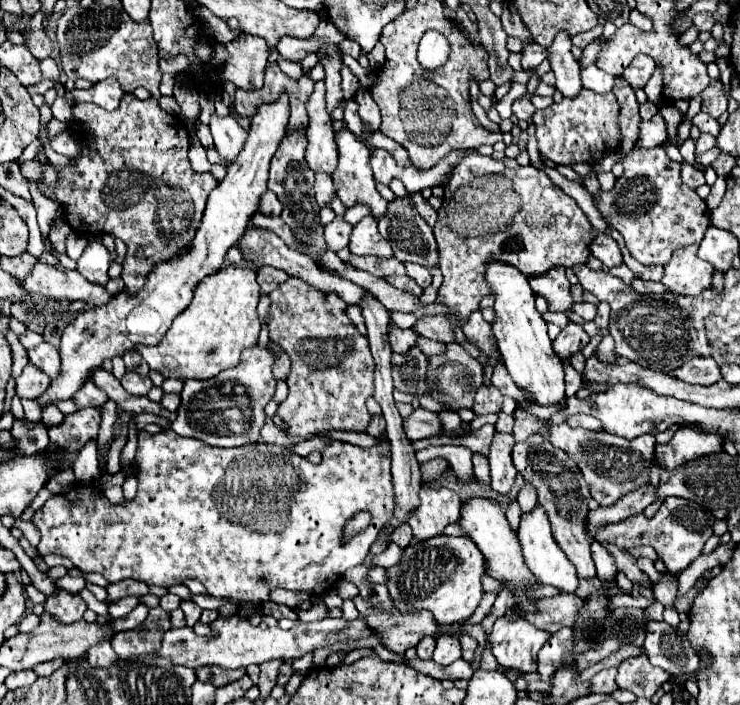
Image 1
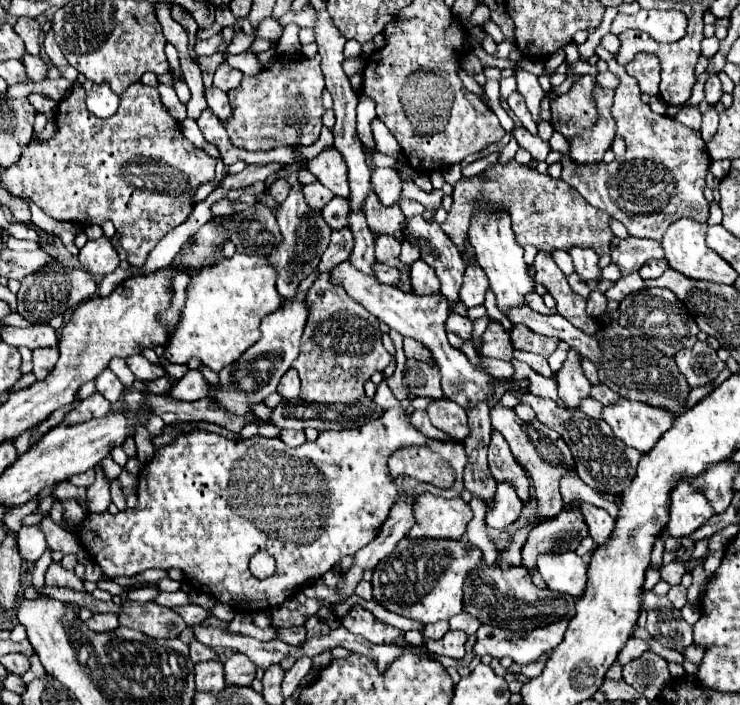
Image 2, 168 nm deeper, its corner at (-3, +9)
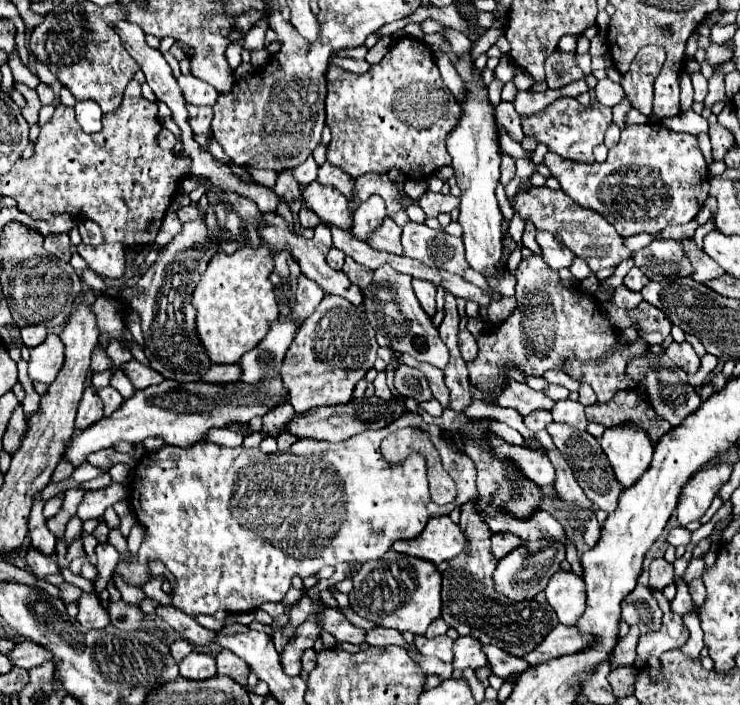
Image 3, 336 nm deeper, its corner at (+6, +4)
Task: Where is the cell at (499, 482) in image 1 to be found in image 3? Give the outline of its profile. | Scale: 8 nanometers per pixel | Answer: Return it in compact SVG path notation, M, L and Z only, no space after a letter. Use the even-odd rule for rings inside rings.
M499 533L491 537L491 555L495 555L495 559L503 559L503 555L511 553L515 547L519 547L519 543L523 543L517 535L513 533Z

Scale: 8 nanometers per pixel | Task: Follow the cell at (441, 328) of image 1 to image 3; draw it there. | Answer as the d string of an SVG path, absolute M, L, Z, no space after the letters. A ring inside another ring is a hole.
M461 329L461 331L459 331L459 347L461 347L461 355L463 355L463 359L465 359L467 363L473 361L475 355L479 353L477 341L475 341L475 337L473 337L467 329Z

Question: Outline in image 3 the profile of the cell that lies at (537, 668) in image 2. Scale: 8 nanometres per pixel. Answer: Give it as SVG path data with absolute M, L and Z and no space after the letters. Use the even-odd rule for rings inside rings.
M483 645L483 653L487 655L487 661L493 669L493 673L501 679L507 679L511 673L521 673L527 669L527 661L525 659L519 659L519 657L513 657L505 651L501 651L499 647L495 645Z

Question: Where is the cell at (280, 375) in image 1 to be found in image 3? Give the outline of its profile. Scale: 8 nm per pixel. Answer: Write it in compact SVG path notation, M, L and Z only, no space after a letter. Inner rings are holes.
M283 403L269 411L263 417L263 427L261 427L261 437L279 437L283 433L283 427L291 423L291 415L295 415L291 403Z

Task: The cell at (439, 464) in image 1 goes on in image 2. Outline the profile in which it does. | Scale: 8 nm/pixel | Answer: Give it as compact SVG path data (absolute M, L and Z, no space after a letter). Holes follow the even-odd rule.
M400 406L388 408L380 418L370 420L360 428L324 430L316 442L306 442L298 448L286 446L280 438L254 436L234 442L206 430L190 430L174 438L170 444L154 450L152 460L142 468L138 478L136 508L128 508L118 514L86 514L80 526L70 526L64 518L62 502L54 500L48 516L64 530L76 534L90 558L112 578L136 576L148 568L176 568L184 572L186 580L196 590L212 594L218 602L230 604L234 610L260 612L280 606L308 580L322 578L344 556L356 554L356 550L364 548L378 534L400 492L414 498L418 498L420 492L432 492L446 499L461 497L464 488L462 472L466 462L468 458L460 442L440 442L422 436L408 418L404 420L404 408ZM414 444L426 444L454 466L456 482L452 488L436 488L416 478L392 478L388 474L388 458L400 450L400 446ZM326 524L330 524L330 530L320 530ZM258 550L268 550L268 554L276 558L274 580L258 580L250 574L248 558Z

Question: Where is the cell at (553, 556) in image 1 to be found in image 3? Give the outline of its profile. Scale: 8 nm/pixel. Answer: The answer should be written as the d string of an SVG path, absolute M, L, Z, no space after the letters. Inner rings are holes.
M557 571L547 589L547 603L555 609L559 623L567 627L575 627L579 615L585 611L585 583L575 573Z

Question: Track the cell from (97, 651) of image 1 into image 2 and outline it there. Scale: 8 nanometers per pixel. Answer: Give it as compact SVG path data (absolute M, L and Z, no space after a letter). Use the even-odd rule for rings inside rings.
M94 614L86 624L88 624L88 628L92 628L98 634L108 632L108 630L116 630L116 626L120 626L116 614Z

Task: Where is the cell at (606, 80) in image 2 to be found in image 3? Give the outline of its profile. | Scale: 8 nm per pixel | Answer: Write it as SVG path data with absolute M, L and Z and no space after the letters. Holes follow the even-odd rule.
M603 79L603 81L599 81L597 87L595 87L595 97L597 97L597 101L599 101L601 105L605 105L605 107L615 107L615 105L619 105L619 103L623 101L625 93L623 93L623 87L621 87L619 83L613 83L613 81L609 81L609 79Z

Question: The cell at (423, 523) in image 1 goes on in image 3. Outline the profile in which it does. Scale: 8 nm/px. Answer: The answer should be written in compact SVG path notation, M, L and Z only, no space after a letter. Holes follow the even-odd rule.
M443 515L431 519L417 539L395 543L393 551L441 565L443 561L457 557L463 551L463 547L465 537L459 525L455 525L447 515Z

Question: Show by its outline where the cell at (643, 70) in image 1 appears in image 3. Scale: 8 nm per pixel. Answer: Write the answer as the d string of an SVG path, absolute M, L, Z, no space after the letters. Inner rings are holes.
M657 45L643 47L631 63L627 75L623 75L623 89L633 109L643 113L645 117L651 115L653 107L653 81L659 69L665 63L665 51Z

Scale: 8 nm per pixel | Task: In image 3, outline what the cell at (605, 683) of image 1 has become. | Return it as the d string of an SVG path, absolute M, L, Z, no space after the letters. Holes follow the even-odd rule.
M669 611L663 615L663 625L659 631L647 633L639 639L637 655L641 659L659 657L661 653L665 653L669 649L677 649L677 647L685 645L687 639L689 639L689 629L685 627L683 617Z

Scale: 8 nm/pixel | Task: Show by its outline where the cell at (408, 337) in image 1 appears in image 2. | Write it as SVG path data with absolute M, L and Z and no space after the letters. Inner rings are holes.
M404 338L404 352L406 352L408 358L416 358L416 360L432 362L430 352L428 352L420 342L416 342L414 338Z

